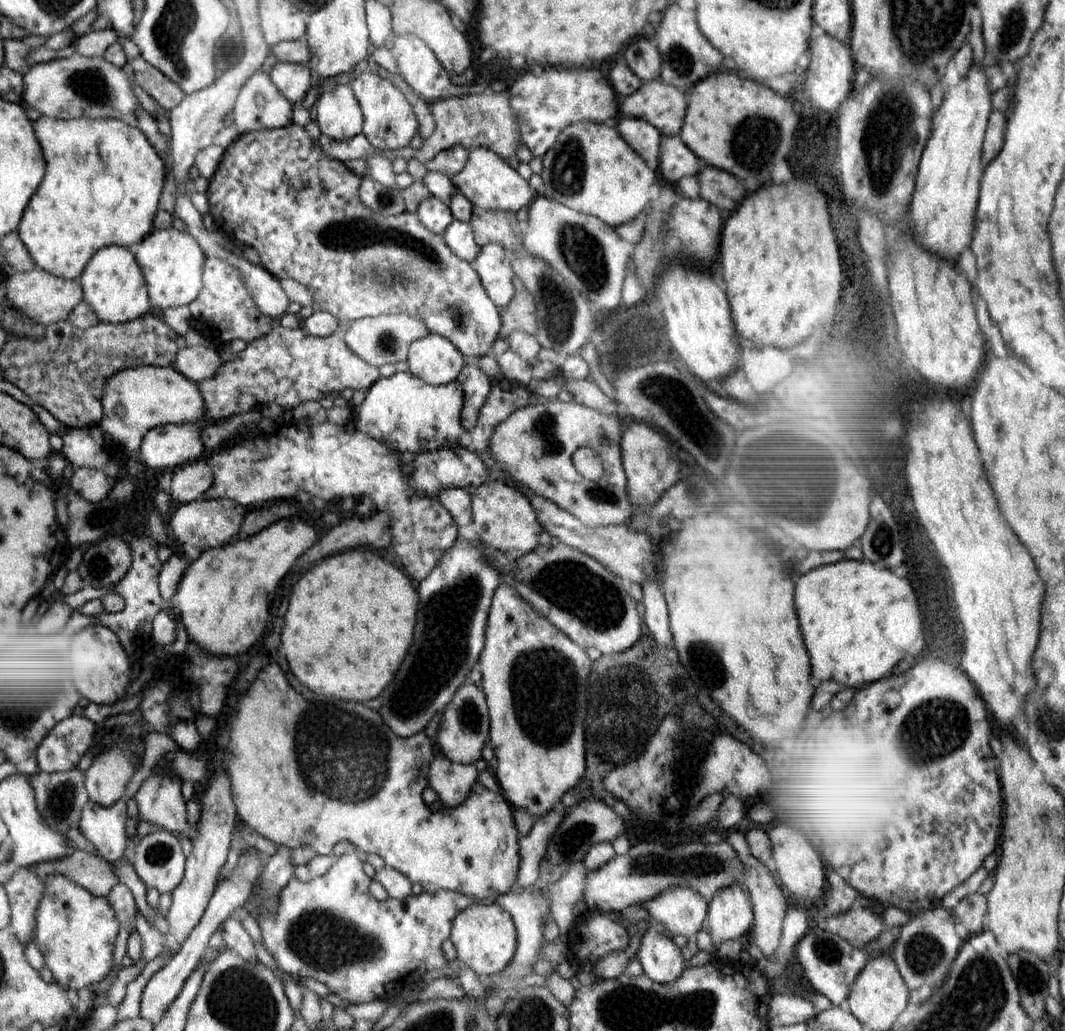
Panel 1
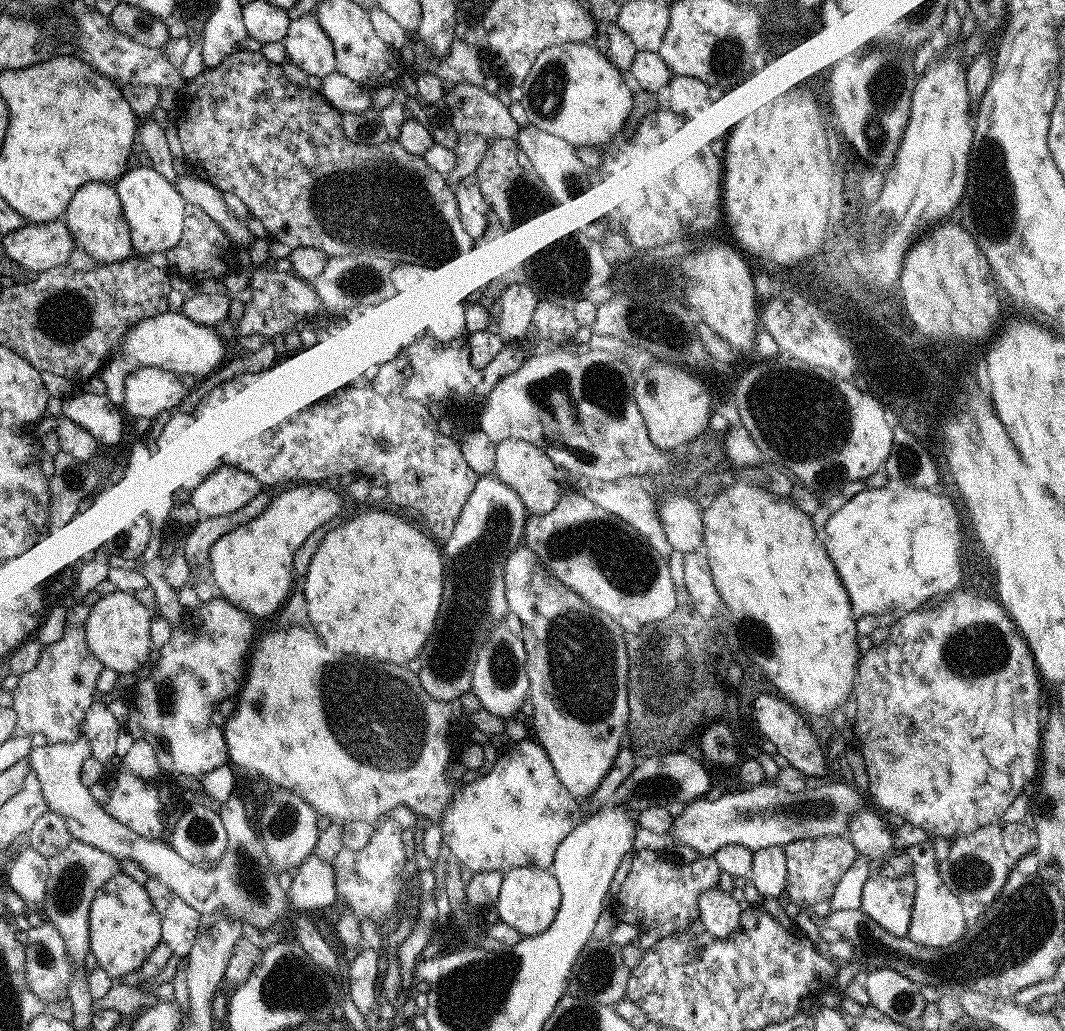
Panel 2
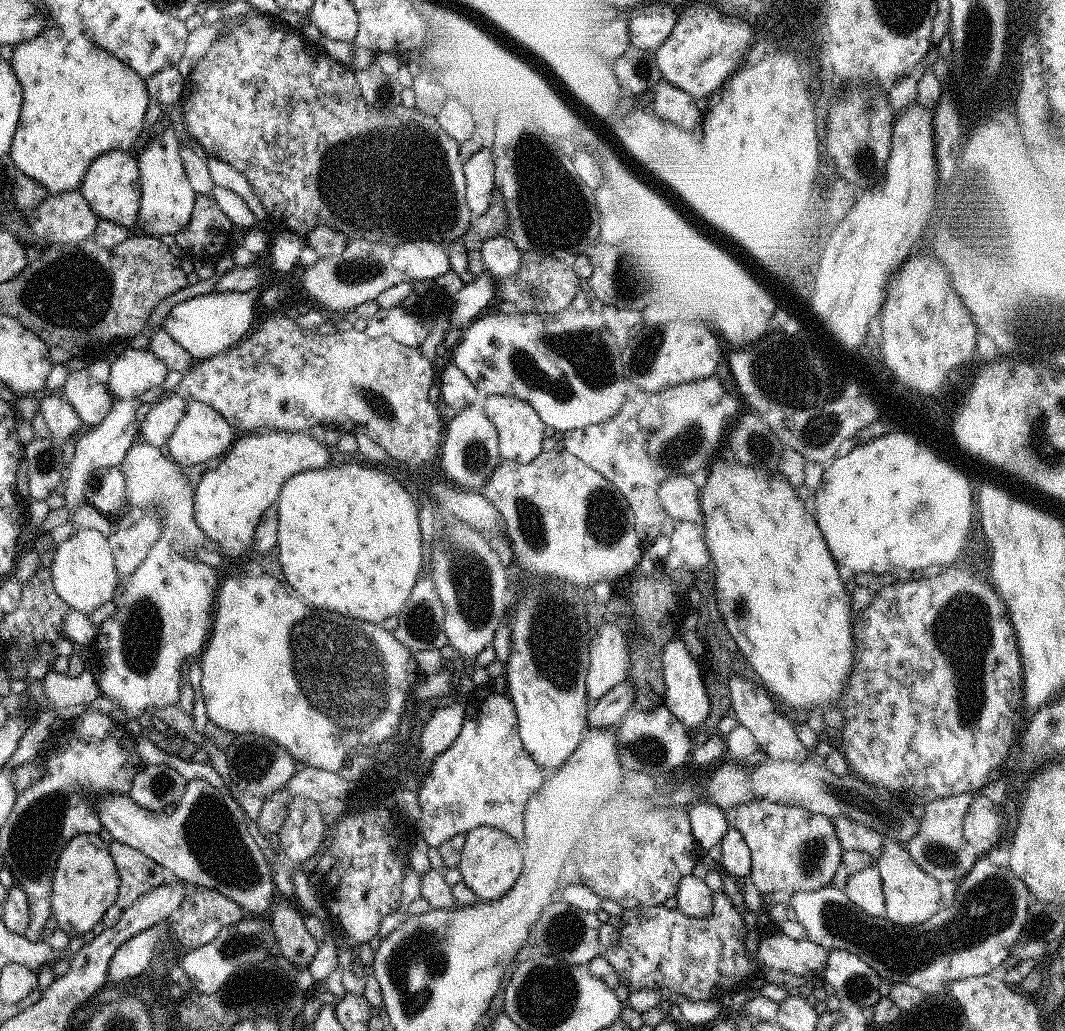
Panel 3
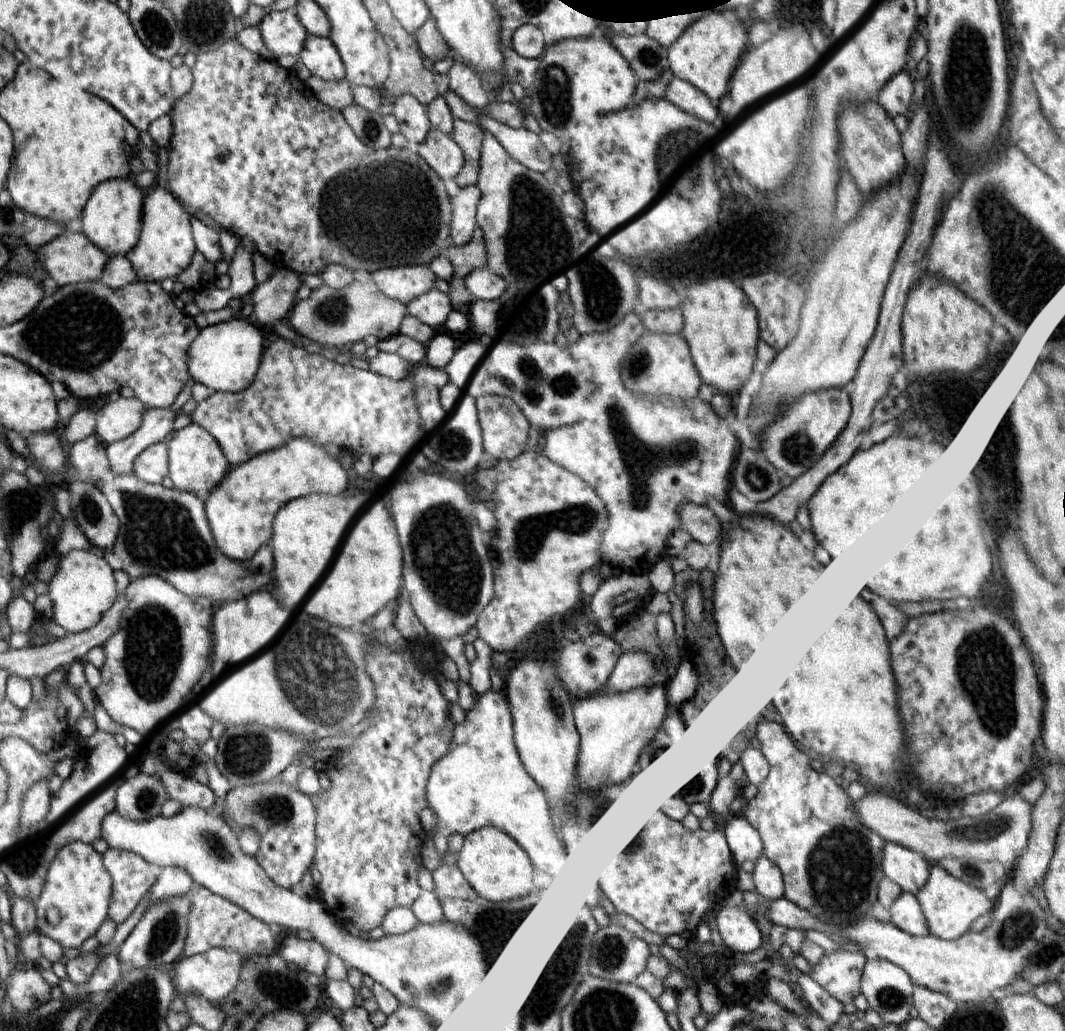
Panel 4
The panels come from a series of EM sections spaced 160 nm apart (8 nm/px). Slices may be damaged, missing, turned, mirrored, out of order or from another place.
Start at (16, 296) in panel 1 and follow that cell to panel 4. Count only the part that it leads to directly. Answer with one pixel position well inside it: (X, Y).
(73, 258)

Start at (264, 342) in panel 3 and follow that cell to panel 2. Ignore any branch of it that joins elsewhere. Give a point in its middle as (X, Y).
(330, 432)

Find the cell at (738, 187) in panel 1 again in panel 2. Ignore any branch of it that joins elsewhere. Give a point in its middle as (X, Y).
(689, 97)

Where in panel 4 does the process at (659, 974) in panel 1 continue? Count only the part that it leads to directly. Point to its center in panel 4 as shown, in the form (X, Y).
(741, 935)

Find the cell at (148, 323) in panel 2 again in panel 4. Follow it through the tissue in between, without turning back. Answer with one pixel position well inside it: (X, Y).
(225, 358)

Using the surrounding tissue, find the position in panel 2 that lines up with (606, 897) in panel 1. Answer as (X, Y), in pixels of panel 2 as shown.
(654, 849)

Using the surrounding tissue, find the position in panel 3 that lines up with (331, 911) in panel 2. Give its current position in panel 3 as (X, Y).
(290, 864)

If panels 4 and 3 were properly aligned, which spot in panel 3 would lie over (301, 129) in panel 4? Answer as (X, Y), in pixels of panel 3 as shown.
(310, 88)

